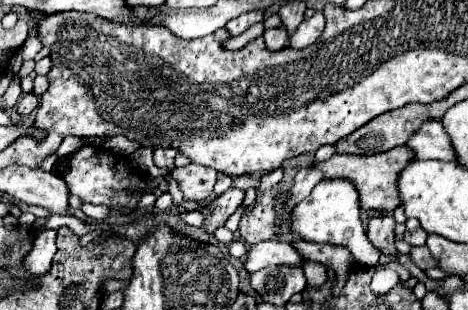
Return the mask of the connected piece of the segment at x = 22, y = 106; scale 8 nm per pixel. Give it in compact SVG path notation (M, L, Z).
M34 92L24 94L24 96L20 98L20 102L18 102L18 112L24 114L24 116L32 114L36 108L38 108L38 96L36 96Z

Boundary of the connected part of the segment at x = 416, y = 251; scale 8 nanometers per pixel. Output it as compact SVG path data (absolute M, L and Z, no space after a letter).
M412 246L412 250L410 250L408 256L410 256L410 260L412 260L418 268L422 268L422 270L436 266L436 260L430 256L430 252L428 252L426 246Z

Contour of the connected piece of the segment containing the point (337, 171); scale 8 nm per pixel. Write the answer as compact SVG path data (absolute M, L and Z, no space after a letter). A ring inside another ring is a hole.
M406 146L400 148L392 148L388 152L382 154L374 154L374 156L346 156L346 154L334 154L332 158L324 160L324 162L314 162L310 164L310 168L316 168L324 174L326 180L334 180L334 178L348 178L354 188L358 190L358 198L360 198L360 206L364 210L394 210L400 204L400 198L396 194L396 174L414 158L412 150L408 150Z

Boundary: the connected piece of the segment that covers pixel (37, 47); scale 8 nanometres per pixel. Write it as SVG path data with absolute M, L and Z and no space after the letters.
M30 38L30 40L26 40L24 46L22 46L22 58L24 58L24 60L32 60L40 50L42 50L40 40L38 40L38 38Z

